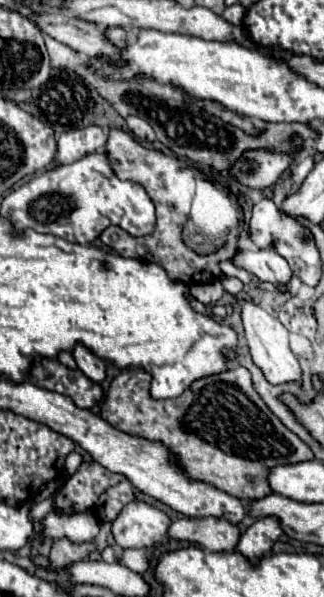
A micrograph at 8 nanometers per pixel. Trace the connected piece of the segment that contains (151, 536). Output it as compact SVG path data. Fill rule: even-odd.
M147 502L127 504L113 522L113 536L119 548L151 548L165 538L169 516Z

